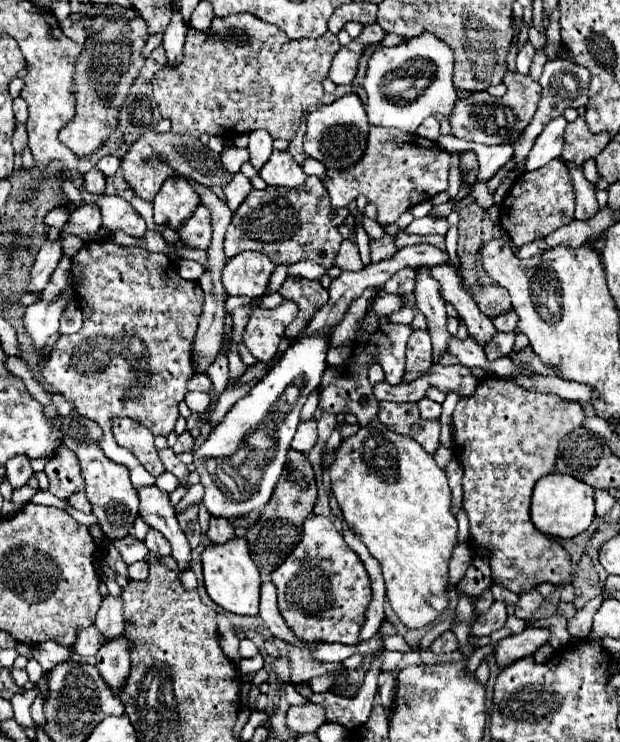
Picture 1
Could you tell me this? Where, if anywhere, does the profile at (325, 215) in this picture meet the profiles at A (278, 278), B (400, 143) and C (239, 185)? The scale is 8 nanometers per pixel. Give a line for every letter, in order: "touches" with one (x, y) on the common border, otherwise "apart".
A: touches (283, 263)
B: touches (329, 198)
C: touches (244, 200)

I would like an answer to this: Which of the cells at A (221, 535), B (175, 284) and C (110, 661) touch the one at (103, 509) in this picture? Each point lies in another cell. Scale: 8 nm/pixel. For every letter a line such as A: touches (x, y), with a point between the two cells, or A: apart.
A: apart
B: touches (103, 451)
C: apart

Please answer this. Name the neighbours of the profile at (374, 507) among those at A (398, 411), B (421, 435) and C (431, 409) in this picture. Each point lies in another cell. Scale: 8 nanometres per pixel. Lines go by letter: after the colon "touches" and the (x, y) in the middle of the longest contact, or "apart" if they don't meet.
A: touches (390, 428)
B: touches (420, 445)
C: apart

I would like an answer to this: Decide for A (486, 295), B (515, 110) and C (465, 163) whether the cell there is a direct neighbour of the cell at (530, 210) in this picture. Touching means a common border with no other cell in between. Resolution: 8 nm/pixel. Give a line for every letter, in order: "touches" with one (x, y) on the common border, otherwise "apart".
A: apart
B: apart
C: apart

